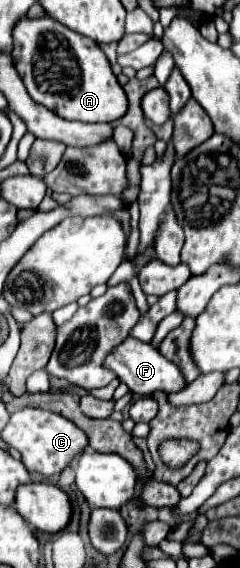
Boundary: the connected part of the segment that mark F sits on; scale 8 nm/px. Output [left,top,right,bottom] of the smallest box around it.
[104,338,188,396]

